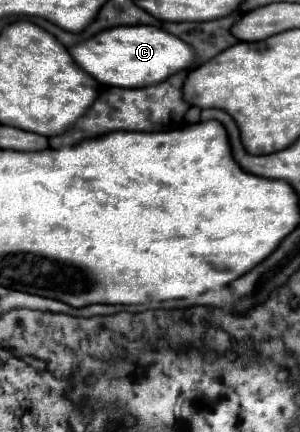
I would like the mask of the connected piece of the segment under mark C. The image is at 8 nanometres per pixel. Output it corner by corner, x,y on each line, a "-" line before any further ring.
115,26
107,28
75,46
67,48
75,64
91,74
99,84
119,86
119,88
143,88
159,84
169,76
191,68
193,50
189,44
177,36
157,28
157,26

